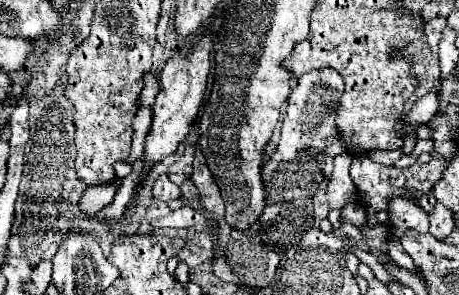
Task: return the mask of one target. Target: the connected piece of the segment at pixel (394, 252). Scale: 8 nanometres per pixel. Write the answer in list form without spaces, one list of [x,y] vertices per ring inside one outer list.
[[[394,237],[393,243],[388,243],[388,255],[395,261],[399,266],[408,269],[409,271],[415,272],[416,266],[413,259],[403,249],[400,239]]]

